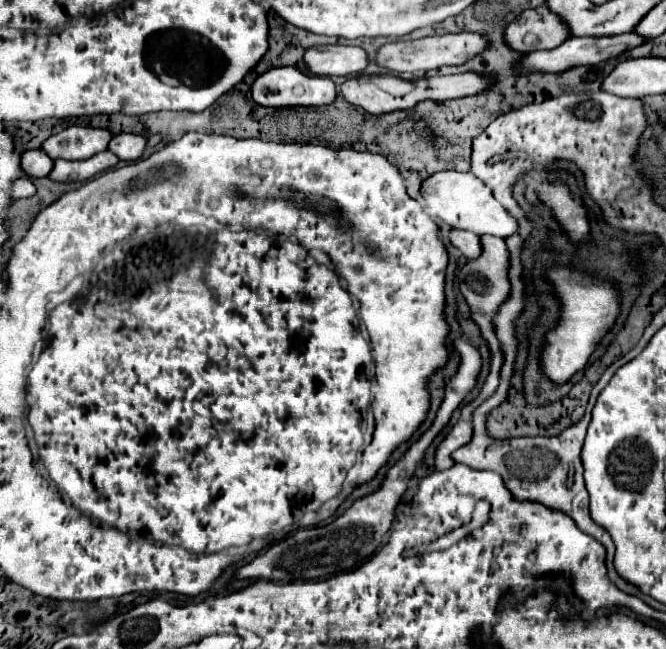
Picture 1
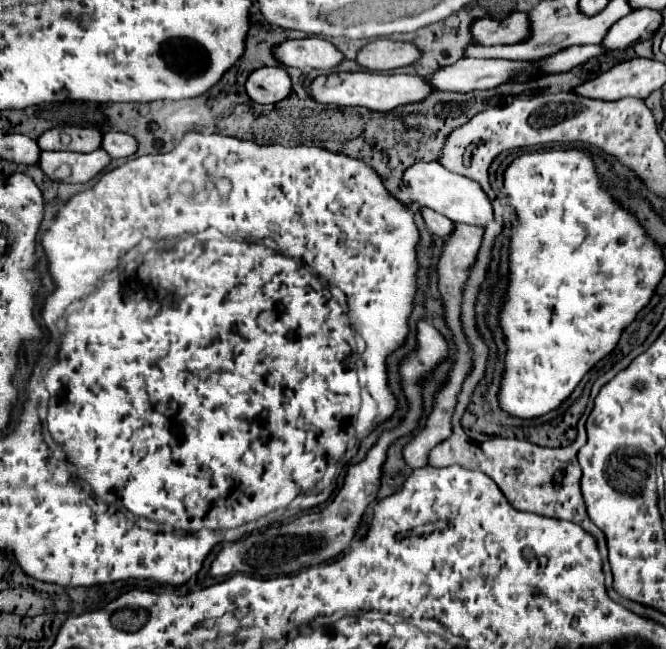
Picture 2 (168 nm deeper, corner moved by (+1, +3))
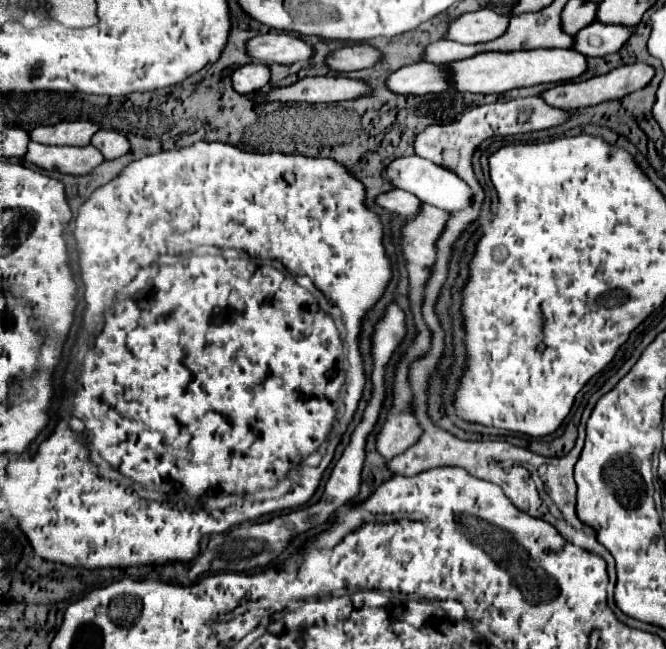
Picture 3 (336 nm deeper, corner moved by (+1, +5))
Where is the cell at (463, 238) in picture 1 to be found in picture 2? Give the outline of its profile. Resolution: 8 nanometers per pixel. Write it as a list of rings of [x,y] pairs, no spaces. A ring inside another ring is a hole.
[[[423,208],[423,218],[425,218],[429,230],[431,230],[435,236],[447,238],[447,236],[451,236],[453,230],[455,230],[455,224],[453,224],[449,218],[443,218],[441,214],[437,214],[437,212],[433,212],[433,210]]]

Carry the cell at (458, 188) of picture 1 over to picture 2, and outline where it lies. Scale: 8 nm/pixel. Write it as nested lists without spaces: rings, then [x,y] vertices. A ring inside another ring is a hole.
[[[417,162],[415,166],[411,166],[411,170],[407,170],[405,174],[405,186],[415,202],[451,218],[453,222],[481,226],[481,228],[493,222],[493,206],[483,188],[471,178],[453,174],[439,162]]]

